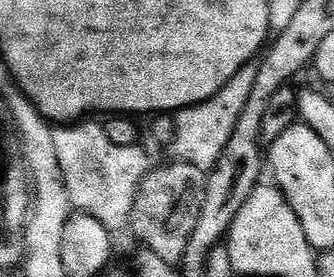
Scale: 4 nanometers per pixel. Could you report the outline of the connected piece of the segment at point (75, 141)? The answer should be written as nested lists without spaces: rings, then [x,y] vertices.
[[[82,119],[76,123],[61,123],[54,128],[55,152],[59,154],[59,167],[63,167],[63,183],[67,183],[67,195],[70,206],[74,210],[91,215],[103,223],[110,231],[128,230],[133,204],[137,192],[141,189],[143,179],[148,175],[151,162],[147,154],[141,150],[140,144],[131,147],[119,147],[107,139],[104,124],[97,119]]]

